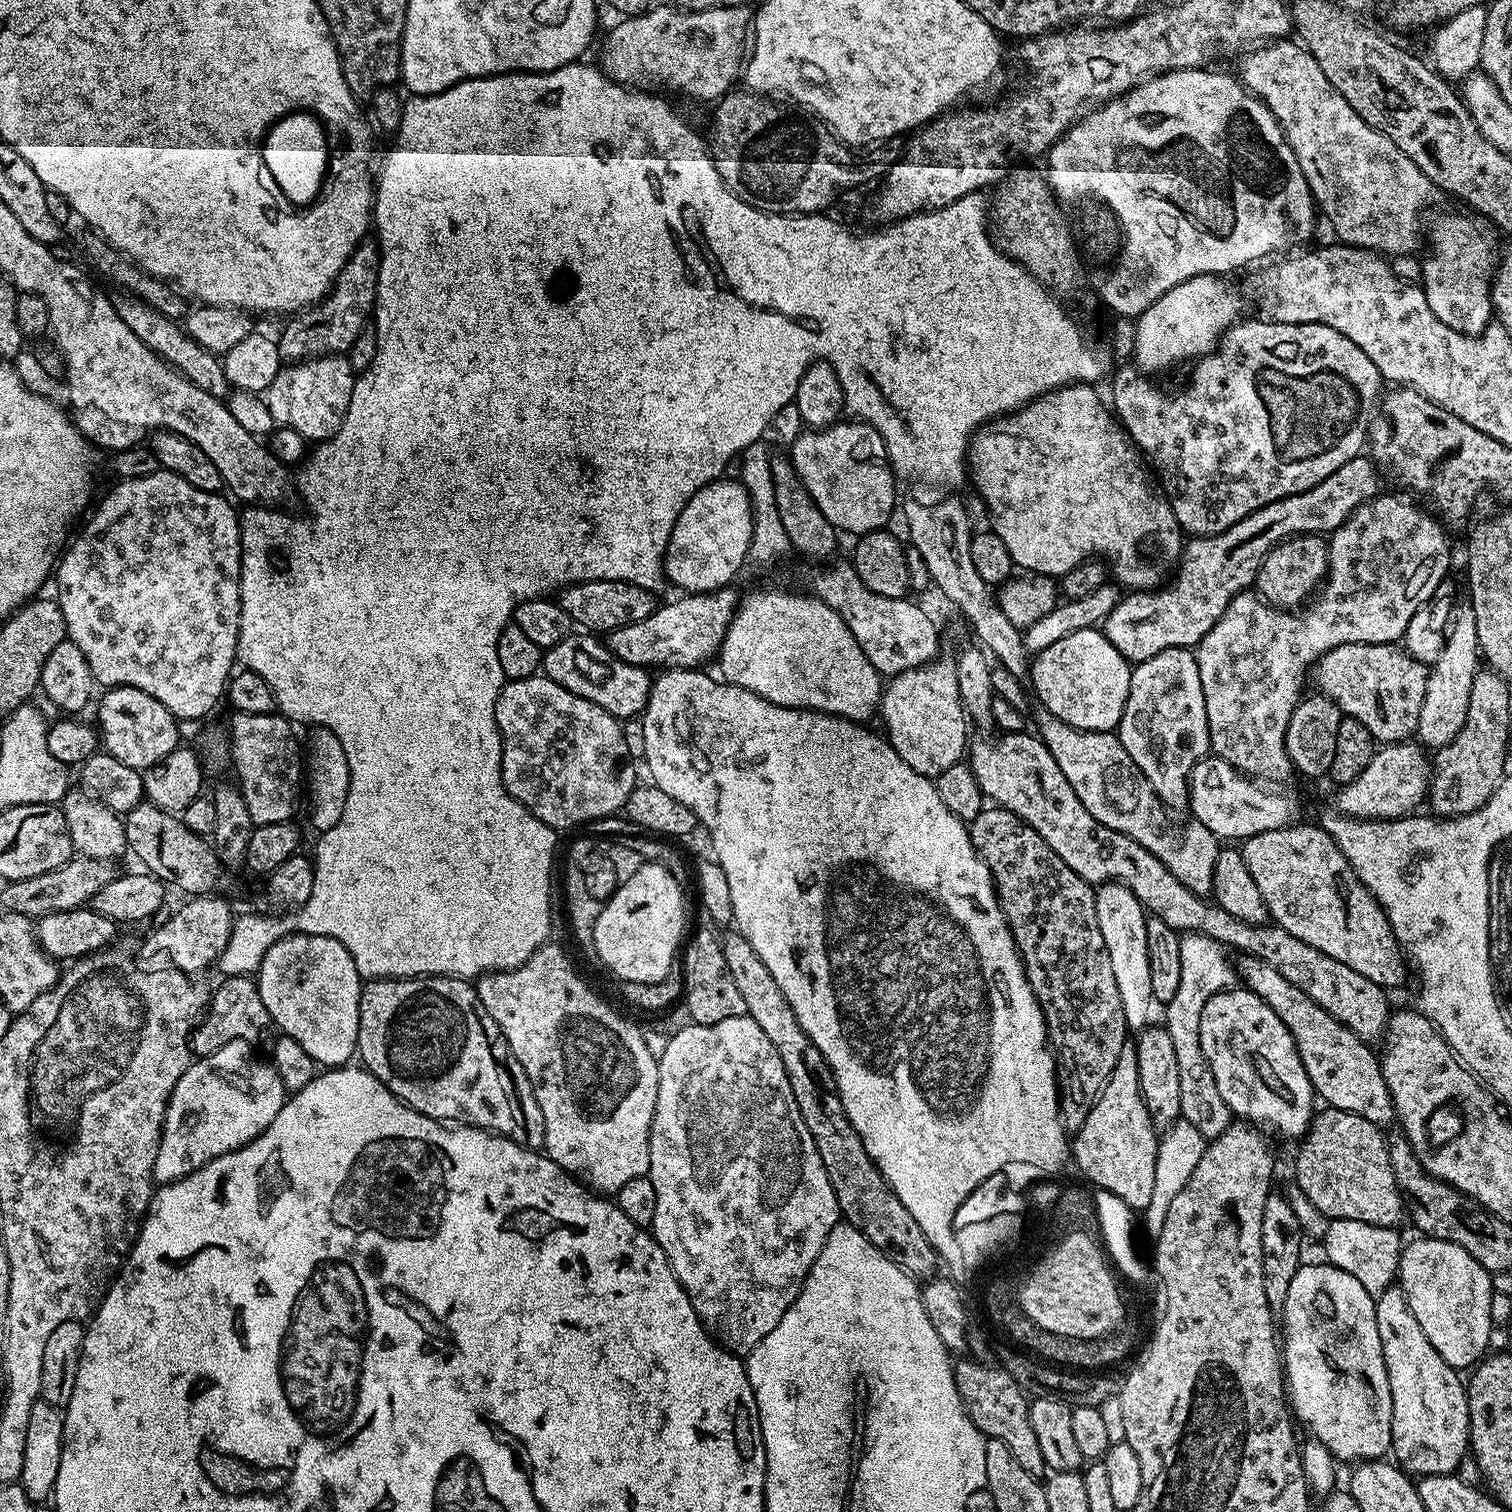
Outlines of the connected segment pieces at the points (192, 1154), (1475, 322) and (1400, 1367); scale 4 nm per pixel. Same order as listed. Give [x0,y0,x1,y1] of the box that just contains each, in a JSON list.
[[152,1040,286,1182],[1422,214,1498,336],[1375,1287,1470,1478]]

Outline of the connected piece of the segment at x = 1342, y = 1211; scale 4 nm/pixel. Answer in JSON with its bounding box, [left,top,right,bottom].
[1295,1107,1405,1228]

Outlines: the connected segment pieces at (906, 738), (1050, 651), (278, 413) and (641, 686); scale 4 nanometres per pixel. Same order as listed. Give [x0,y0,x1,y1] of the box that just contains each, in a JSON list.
[[880,655,970,780],[1030,627,1133,732],[262,355,358,442],[543,634,653,722]]

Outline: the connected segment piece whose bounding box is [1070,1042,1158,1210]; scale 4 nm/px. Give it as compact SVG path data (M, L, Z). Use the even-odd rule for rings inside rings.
M1135 1043L1122 1046L1118 1062L1104 1084L1096 1105L1086 1114L1086 1122L1075 1133L1070 1156L1080 1167L1089 1185L1110 1191L1133 1210L1150 1206L1154 1194L1154 1162L1158 1154L1158 1129L1152 1125L1142 1090L1138 1086L1138 1058Z

